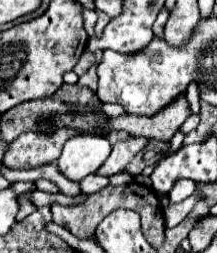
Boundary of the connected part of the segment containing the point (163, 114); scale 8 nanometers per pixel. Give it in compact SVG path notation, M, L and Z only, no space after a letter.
M185 95L175 99L175 103L167 105L167 109L159 111L153 117L135 117L135 115L119 115L107 119L107 125L95 133L111 133L111 131L127 131L131 135L143 135L149 139L157 139L169 143L181 123L189 117L189 105Z

